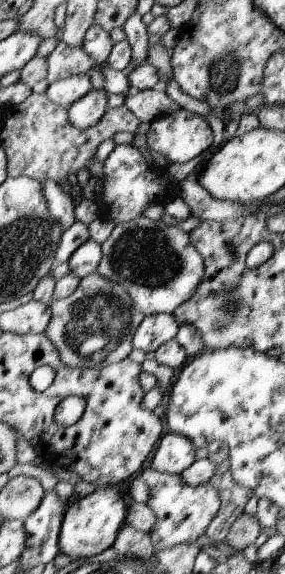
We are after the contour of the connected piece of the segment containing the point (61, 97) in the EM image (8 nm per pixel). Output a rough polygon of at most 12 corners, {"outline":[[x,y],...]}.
{"outline":[[88,75],[48,84],[45,95],[68,108],[91,89]]}

